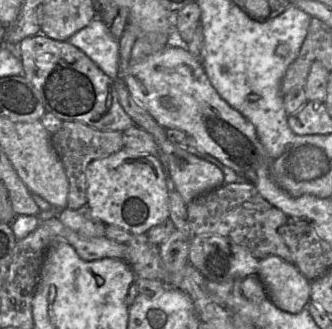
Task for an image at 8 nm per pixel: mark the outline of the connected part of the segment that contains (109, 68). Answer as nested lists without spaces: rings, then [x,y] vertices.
[[[100,18],[93,19],[87,26],[72,35],[67,42],[84,52],[111,79],[117,78],[120,39],[112,34]]]

